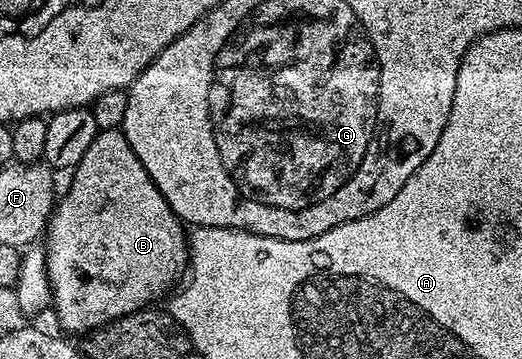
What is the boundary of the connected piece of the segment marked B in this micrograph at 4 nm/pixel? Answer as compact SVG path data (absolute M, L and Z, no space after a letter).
M100 130L99 136L93 141L93 145L89 145L89 150L86 151L85 157L81 157L81 161L70 172L70 175L71 184L68 185L67 192L64 195L62 192L58 196L55 210L51 213L51 220L48 221L45 232L45 240L47 239L47 243L45 242L47 279L51 283L51 303L57 313L57 317L60 319L62 330L68 336L76 337L75 335L77 335L77 337L83 337L88 332L95 331L106 323L117 321L119 318L133 314L135 311L150 308L154 304L151 303L154 299L161 298L160 300L162 300L184 278L185 272L188 270L189 235L179 216L173 213L173 209L165 201L161 189L157 189L157 185L149 177L145 165L141 165L137 153L133 153L133 149L123 135L122 130Z

